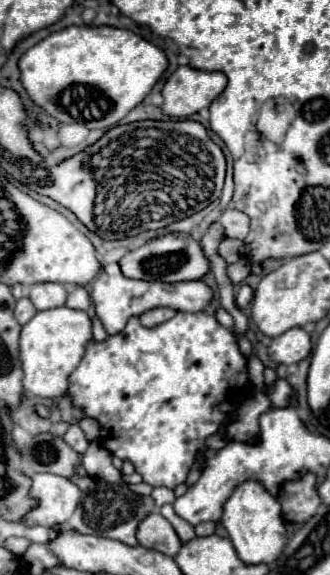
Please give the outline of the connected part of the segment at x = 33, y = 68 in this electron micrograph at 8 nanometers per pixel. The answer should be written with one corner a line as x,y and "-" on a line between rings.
68,26
62,28
48,38
40,40
36,46
26,50
18,60
20,82
28,94
28,98
40,106
46,114
56,118
58,122
66,124
84,124
86,128
112,128
118,124
134,106
138,106
144,96
152,90
158,82
162,72
166,70
168,62
160,48
146,42
138,34
122,28
110,26

